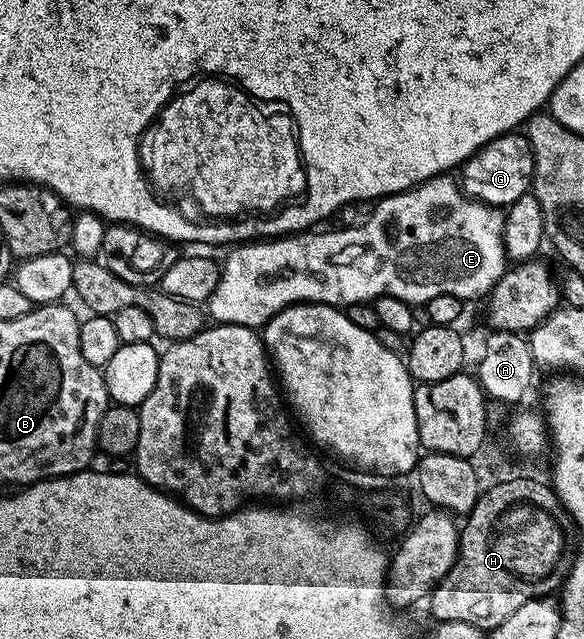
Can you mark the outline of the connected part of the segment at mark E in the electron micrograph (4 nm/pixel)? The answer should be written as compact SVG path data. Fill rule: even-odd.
M453 175L434 176L407 192L383 196L373 208L374 213L355 228L338 228L335 232L307 230L297 236L231 247L225 253L226 261L221 261L218 285L208 301L209 319L258 330L277 312L294 304L345 306L373 302L387 295L405 300L411 306L424 306L436 294L452 294L470 302L473 296L485 297L508 267L504 246L505 211L482 200L470 199Z

